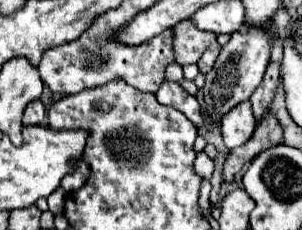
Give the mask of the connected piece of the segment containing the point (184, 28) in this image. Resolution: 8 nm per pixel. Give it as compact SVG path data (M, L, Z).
M182 20L174 28L174 58L178 64L196 64L202 52L216 40L216 34L194 28L192 20Z

